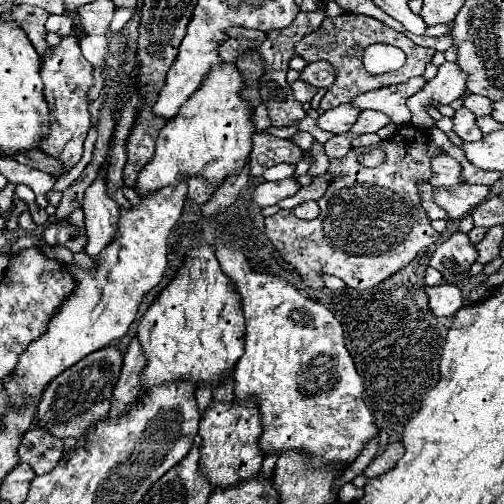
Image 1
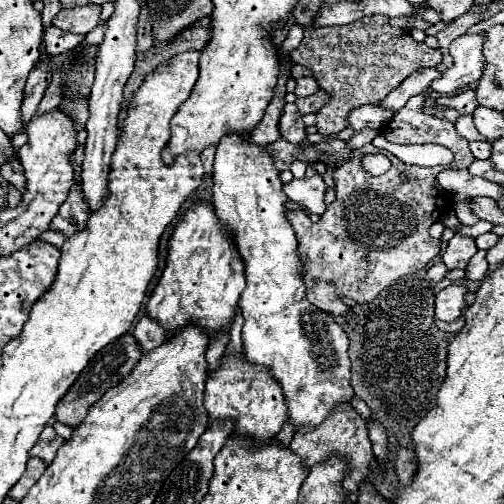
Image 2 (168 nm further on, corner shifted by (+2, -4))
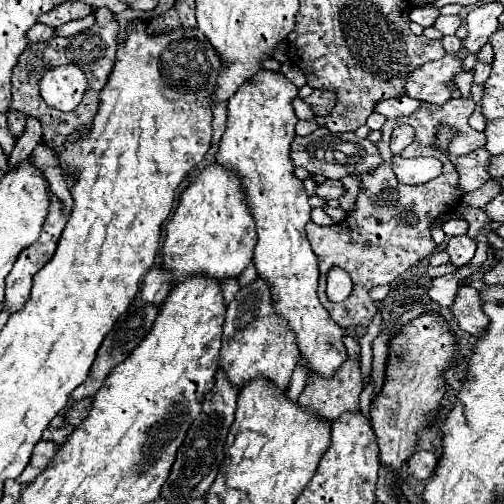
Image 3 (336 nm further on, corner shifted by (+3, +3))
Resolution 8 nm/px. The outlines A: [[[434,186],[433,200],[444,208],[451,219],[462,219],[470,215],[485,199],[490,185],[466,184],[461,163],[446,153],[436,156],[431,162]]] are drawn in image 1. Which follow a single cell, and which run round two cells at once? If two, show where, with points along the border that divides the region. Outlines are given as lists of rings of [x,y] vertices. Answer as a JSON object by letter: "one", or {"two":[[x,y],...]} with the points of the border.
{"A":{"two":[[464,183],[460,183],[457,186],[438,186],[434,188]]}}

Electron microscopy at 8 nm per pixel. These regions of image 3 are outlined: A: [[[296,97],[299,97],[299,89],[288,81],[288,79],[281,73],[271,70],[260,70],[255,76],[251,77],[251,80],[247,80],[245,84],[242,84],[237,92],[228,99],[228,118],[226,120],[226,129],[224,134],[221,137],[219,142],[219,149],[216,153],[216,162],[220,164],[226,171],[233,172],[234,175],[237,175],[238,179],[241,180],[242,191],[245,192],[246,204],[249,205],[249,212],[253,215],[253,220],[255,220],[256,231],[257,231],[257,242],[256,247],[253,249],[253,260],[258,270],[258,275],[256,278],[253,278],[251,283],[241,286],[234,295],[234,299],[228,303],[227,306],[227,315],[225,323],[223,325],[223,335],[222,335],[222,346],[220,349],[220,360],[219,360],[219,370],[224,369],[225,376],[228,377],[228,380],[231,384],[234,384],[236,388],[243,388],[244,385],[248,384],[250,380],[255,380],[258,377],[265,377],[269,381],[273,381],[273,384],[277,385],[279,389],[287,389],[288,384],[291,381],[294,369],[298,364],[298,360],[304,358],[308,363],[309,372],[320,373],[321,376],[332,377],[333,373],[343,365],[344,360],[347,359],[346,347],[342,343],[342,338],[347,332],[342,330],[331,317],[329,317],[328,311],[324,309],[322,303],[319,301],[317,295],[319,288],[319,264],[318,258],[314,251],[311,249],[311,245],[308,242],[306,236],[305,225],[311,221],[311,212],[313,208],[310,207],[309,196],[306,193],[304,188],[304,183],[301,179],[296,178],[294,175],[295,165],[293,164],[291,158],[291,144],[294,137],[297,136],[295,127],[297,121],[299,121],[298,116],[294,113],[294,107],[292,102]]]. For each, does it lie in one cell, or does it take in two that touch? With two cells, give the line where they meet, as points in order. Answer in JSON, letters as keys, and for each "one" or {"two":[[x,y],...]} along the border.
{"A":{"two":[[257,277],[268,285],[272,308],[291,329],[301,357]]}}

